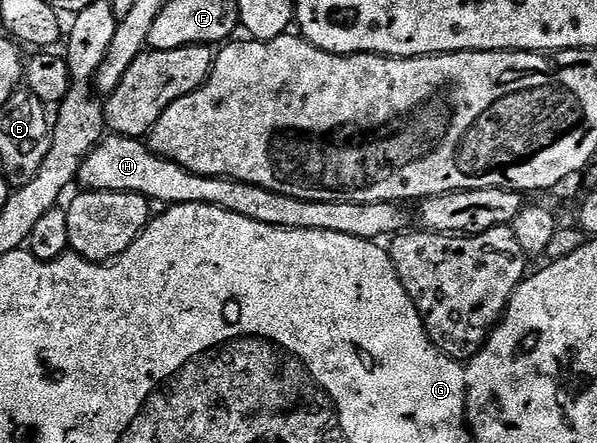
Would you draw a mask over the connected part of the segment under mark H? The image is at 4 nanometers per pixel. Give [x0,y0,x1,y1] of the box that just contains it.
[78,135,412,241]

